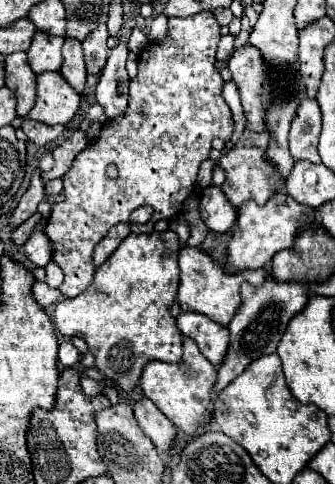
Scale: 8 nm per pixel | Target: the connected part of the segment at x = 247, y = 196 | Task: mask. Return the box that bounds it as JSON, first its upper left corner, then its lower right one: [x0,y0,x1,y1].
[219,129,285,207]

